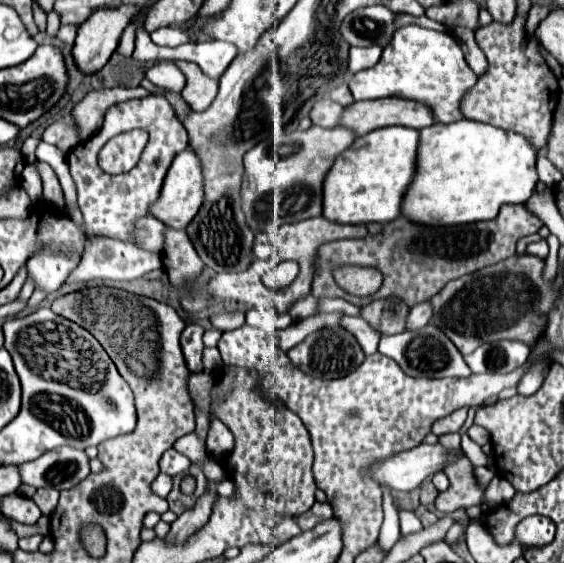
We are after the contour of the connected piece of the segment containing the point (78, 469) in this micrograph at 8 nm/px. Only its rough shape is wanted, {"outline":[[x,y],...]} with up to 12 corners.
{"outline":[[55,448],[17,466],[21,482],[67,490],[89,476],[83,450]]}

